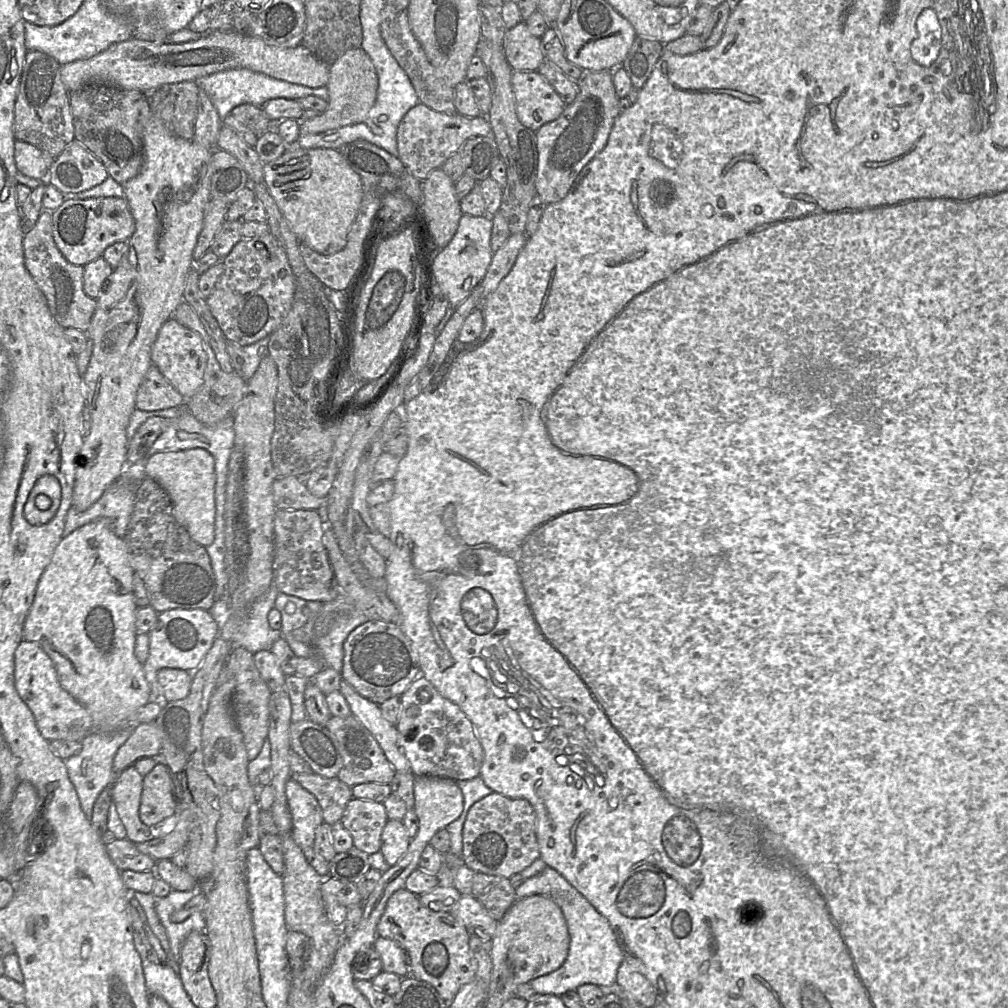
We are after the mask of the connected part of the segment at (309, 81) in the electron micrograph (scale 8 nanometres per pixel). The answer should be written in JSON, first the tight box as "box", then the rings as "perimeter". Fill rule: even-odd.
{"box":[61,31,329,93],"perimeter":[[[214,31],[186,43],[155,43],[136,37],[114,43],[88,59],[61,65],[61,80],[69,93],[88,84],[105,84],[126,90],[152,92],[182,81],[196,81],[213,73],[246,68],[275,79],[310,88],[326,86],[329,65],[315,57],[302,44],[293,48],[271,46],[262,39],[233,31]]]}

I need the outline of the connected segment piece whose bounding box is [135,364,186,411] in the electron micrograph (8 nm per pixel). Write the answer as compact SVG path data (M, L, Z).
M152 364L137 391L135 406L143 411L156 411L180 407L185 401L186 398Z

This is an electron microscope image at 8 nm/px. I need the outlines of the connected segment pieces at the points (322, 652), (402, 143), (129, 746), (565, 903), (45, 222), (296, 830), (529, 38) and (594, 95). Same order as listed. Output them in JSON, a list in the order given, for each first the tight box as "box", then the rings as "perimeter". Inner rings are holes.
[{"box":[274,592,375,674],"perimeter":[[[282,592],[278,593],[274,602],[274,608],[281,614],[280,636],[286,640],[296,657],[307,658],[310,656],[318,656],[324,662],[325,666],[333,668],[341,674],[344,656],[343,645],[346,638],[356,627],[371,619],[375,619],[375,617],[373,614],[363,614],[361,612],[351,613],[351,616],[338,616],[334,621],[333,627],[326,635],[317,636],[314,633],[314,623],[316,618],[307,617],[307,615],[303,613],[303,609],[307,607],[306,603],[308,603],[308,601],[298,597],[287,595]],[[288,602],[294,603],[296,606],[293,614],[288,614],[285,611]],[[293,630],[294,632],[292,636],[291,632]]]},{"box":[398,103,492,181],"perimeter":[[[418,103],[406,113],[398,125],[398,158],[414,177],[424,181],[430,172],[441,168],[452,154],[458,152],[467,139],[489,136],[492,133],[486,116],[468,117],[459,113],[448,115]]]},{"box":[113,722,160,773],"perimeter":[[[154,722],[138,723],[133,726],[125,743],[117,750],[113,759],[113,771],[120,773],[142,758],[160,754],[160,731]]]},{"box":[515,867,624,996],"perimeter":[[[546,867],[539,874],[525,879],[524,882],[515,889],[515,893],[517,899],[531,895],[542,895],[551,898],[561,908],[569,930],[570,947],[565,962],[555,971],[527,982],[530,983],[537,993],[561,996],[569,990],[576,991],[579,986],[584,984],[595,984],[606,990],[617,986],[617,972],[620,964],[624,960],[624,954],[615,932],[608,920],[602,916],[558,871],[551,867]]]},{"box":[23,210,97,333],"perimeter":[[[42,210],[35,226],[24,235],[23,250],[25,267],[44,294],[56,322],[64,329],[76,328],[86,333],[97,302],[84,291],[83,266],[67,261],[55,244],[52,236],[52,212]]]},{"box":[285,779,323,850],"perimeter":[[[293,779],[287,781],[285,793],[292,816],[292,836],[295,843],[302,850],[313,846],[315,831],[323,823],[322,811],[317,799]]]},{"box":[503,22,546,71],"perimeter":[[[525,22],[506,31],[503,48],[513,71],[536,71],[546,60],[541,38],[534,36]]]},{"box":[536,71,620,205],"perimeter":[[[612,71],[584,72],[575,100],[566,105],[556,120],[544,124],[536,133],[538,151],[536,193],[549,205],[568,194],[581,170],[606,145],[611,129],[620,115],[619,98],[612,81]]]}]

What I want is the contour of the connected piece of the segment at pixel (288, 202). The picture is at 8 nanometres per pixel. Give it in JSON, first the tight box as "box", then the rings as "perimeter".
{"box":[263,143,363,255],"perimeter":[[[297,143],[287,145],[286,151],[279,158],[264,164],[263,184],[300,244],[323,255],[333,255],[345,247],[348,232],[363,197],[363,185],[360,176],[337,149],[305,149],[299,147]]]}

